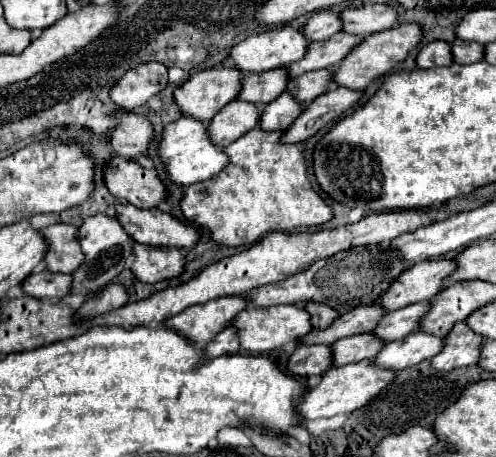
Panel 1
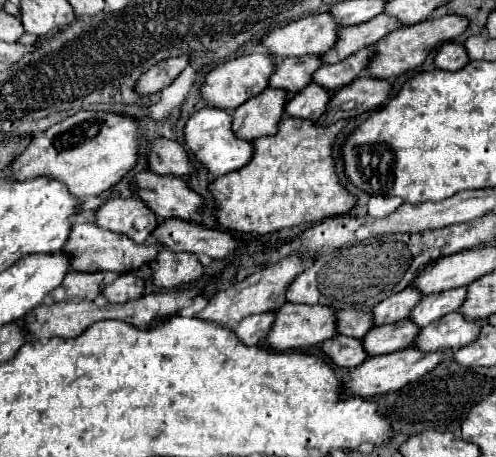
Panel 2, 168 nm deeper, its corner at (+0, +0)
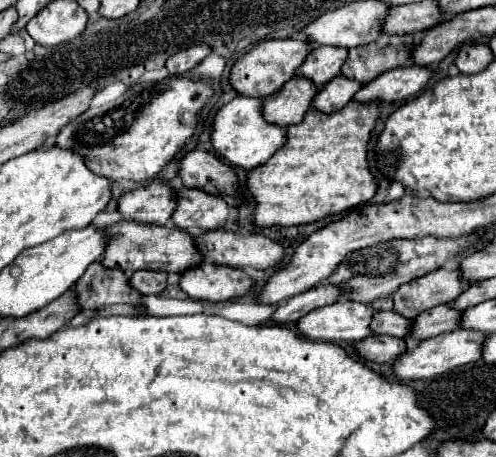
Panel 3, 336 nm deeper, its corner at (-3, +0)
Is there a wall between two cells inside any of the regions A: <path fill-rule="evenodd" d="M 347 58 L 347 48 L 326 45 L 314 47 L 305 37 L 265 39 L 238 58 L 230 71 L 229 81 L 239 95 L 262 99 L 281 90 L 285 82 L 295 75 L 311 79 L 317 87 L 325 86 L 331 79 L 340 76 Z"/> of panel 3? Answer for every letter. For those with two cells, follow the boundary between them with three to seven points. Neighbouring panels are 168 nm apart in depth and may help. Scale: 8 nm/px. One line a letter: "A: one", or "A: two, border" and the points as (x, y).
A: two, border (314, 48), (295, 71), (296, 74)

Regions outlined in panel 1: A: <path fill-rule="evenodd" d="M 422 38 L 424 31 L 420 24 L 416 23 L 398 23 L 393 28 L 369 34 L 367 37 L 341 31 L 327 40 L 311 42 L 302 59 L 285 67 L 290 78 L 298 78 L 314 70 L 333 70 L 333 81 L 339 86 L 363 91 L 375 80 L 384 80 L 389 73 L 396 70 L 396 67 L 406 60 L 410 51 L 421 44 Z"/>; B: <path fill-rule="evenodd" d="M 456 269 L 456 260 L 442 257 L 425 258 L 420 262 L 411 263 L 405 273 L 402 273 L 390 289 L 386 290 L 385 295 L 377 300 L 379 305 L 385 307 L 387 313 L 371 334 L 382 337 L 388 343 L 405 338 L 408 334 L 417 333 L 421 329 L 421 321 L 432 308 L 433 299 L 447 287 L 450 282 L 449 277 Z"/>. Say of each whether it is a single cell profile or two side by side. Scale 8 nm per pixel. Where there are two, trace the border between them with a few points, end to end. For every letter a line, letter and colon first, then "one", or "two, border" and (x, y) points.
A: two, border (365, 37), (339, 62), (334, 71)
B: two, border (431, 302), (425, 300), (409, 303), (387, 312)

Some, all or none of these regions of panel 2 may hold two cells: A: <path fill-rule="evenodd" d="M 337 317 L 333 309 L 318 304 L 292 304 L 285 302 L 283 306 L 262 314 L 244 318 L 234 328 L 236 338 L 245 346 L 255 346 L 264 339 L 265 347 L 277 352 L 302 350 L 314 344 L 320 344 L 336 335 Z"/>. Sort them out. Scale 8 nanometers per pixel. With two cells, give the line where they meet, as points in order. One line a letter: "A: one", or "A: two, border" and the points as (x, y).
A: two, border (271, 311), (272, 323), (264, 338)

